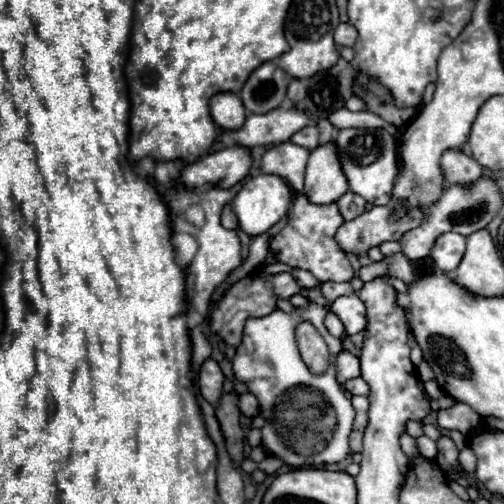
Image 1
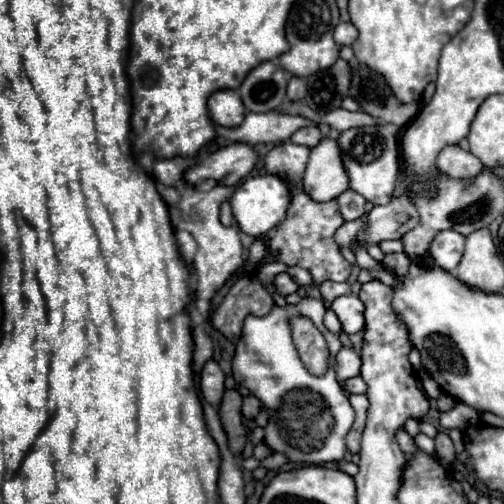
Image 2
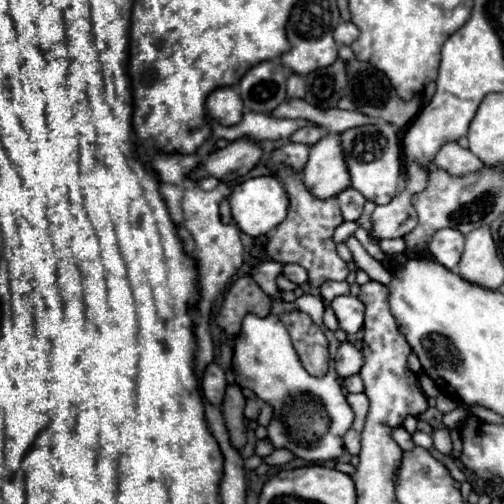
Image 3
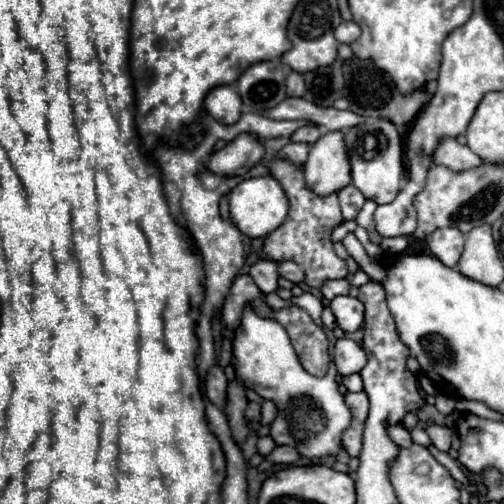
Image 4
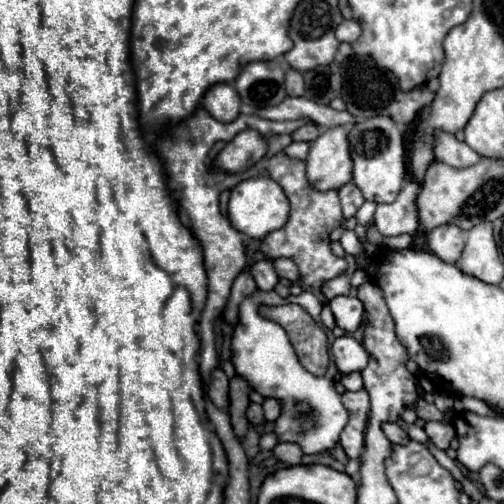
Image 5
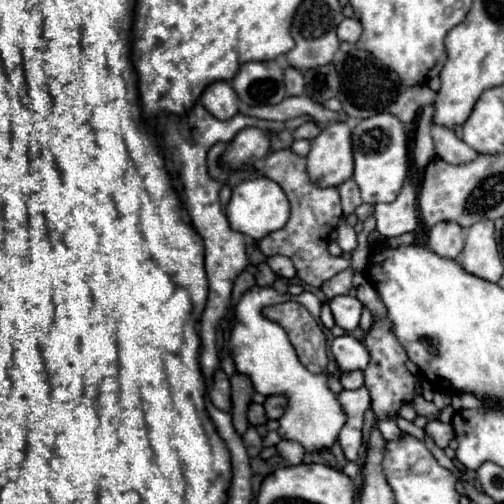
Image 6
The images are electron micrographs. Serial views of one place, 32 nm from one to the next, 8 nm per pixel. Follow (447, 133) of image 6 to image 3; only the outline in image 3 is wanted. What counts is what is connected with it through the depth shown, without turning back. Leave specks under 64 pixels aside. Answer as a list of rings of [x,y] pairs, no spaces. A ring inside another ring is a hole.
[[[446,142],[434,156],[434,164],[454,176],[470,174],[484,166],[478,156],[472,156],[472,152],[468,148],[462,148],[458,142]]]

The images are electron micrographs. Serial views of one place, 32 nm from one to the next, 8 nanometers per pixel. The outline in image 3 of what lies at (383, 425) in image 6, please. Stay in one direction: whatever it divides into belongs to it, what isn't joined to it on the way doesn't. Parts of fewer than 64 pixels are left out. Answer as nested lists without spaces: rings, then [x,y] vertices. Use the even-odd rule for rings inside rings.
[[[398,426],[392,430],[392,438],[396,440],[396,444],[402,448],[402,450],[412,450],[414,448],[414,442],[412,442],[412,436],[404,430],[404,426]]]

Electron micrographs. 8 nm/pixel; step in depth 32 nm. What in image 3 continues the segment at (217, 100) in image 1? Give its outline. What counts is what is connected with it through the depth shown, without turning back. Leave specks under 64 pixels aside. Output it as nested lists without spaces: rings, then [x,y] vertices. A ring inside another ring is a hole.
[[[234,86],[216,88],[206,98],[206,112],[218,124],[224,124],[224,126],[238,124],[242,120],[242,110],[244,110],[244,106],[242,106],[240,94],[236,92]]]

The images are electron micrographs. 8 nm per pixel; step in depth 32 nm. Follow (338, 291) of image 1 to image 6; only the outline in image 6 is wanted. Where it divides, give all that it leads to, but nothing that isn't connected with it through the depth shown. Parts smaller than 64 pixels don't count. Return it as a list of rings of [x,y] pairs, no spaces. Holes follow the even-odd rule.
[[[349,267],[348,270],[338,272],[338,274],[336,274],[336,276],[332,276],[330,280],[326,280],[326,282],[322,284],[322,292],[326,294],[326,298],[330,300],[330,298],[334,298],[334,296],[348,294],[352,289],[353,275],[354,272],[352,272],[352,268]]]

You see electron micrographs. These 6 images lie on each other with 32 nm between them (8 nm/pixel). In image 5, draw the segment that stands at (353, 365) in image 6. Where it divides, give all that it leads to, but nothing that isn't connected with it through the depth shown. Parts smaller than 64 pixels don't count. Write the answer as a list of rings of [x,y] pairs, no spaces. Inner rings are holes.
[[[352,336],[336,338],[332,344],[332,356],[334,356],[334,362],[342,374],[364,370],[368,364],[366,348],[362,346],[362,342],[358,342]]]

